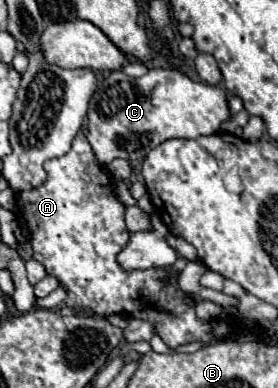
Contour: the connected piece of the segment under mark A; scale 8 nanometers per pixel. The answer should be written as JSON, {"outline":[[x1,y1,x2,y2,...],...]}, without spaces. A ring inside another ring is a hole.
{"outline":[[79,131,73,139,67,155,47,161,43,169,47,171,47,179,39,187,17,195,17,215,23,215,23,225,29,231,33,259,37,259,45,271,57,277,59,285,67,289,67,307,87,307,97,319,119,313,149,321,155,333,171,349,191,341,261,341,259,335,245,329,235,329,225,319,201,321,195,313,193,295,183,293,177,287,177,275,167,277,167,267,125,271,117,263,119,251,131,237,125,225,125,205,115,197,111,175,97,161,83,131]]}

